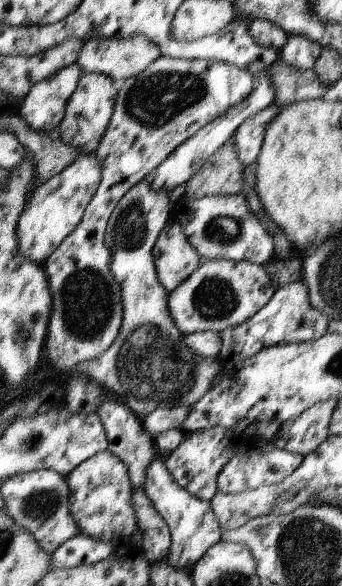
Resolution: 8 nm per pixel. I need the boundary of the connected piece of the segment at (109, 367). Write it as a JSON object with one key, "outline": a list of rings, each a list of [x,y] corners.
{"outline":[[[153,173],[148,174],[134,189],[128,190],[127,196],[120,201],[106,230],[106,246],[111,249],[111,272],[116,282],[122,287],[124,320],[119,337],[115,344],[100,358],[90,362],[83,362],[74,370],[90,376],[100,383],[108,394],[118,402],[124,403],[137,416],[145,419],[159,408],[172,408],[174,406],[194,406],[210,392],[215,386],[214,380],[221,371],[219,360],[214,358],[200,358],[194,354],[191,347],[184,344],[183,331],[176,326],[175,319],[171,317],[170,294],[159,281],[158,271],[155,267],[154,248],[159,234],[166,228],[171,219],[171,212],[175,207],[171,204],[171,194],[167,190],[154,190],[152,188]]]}

